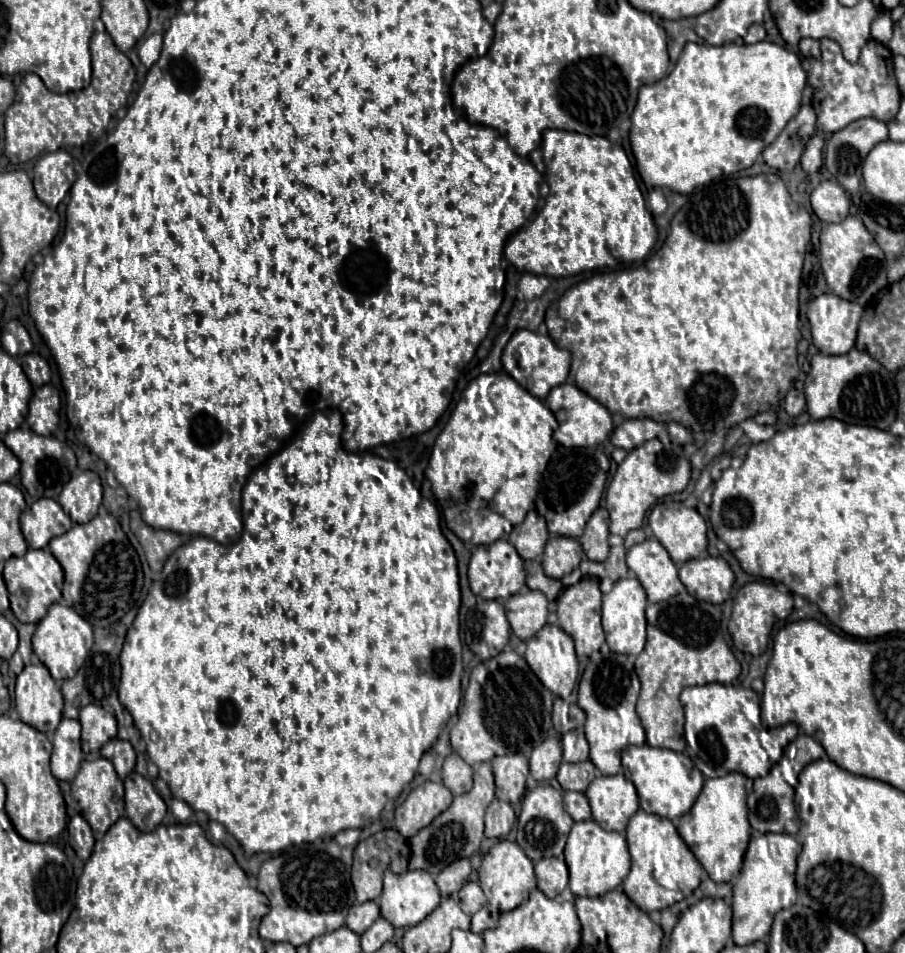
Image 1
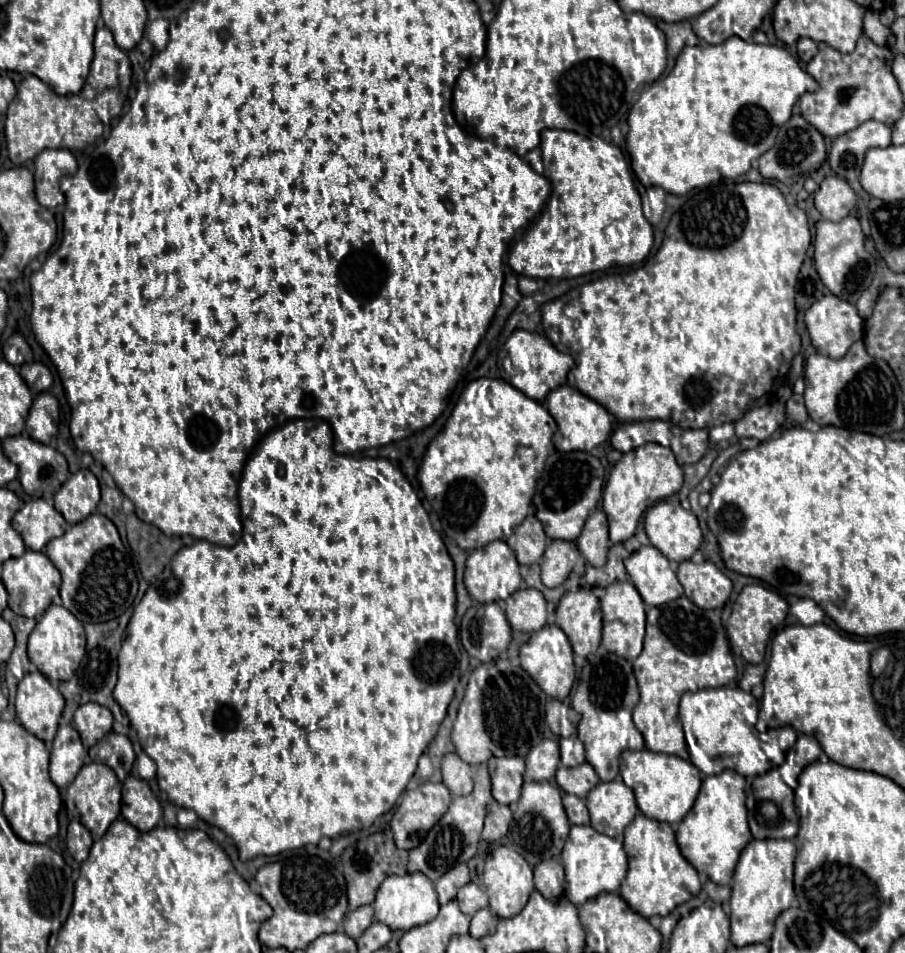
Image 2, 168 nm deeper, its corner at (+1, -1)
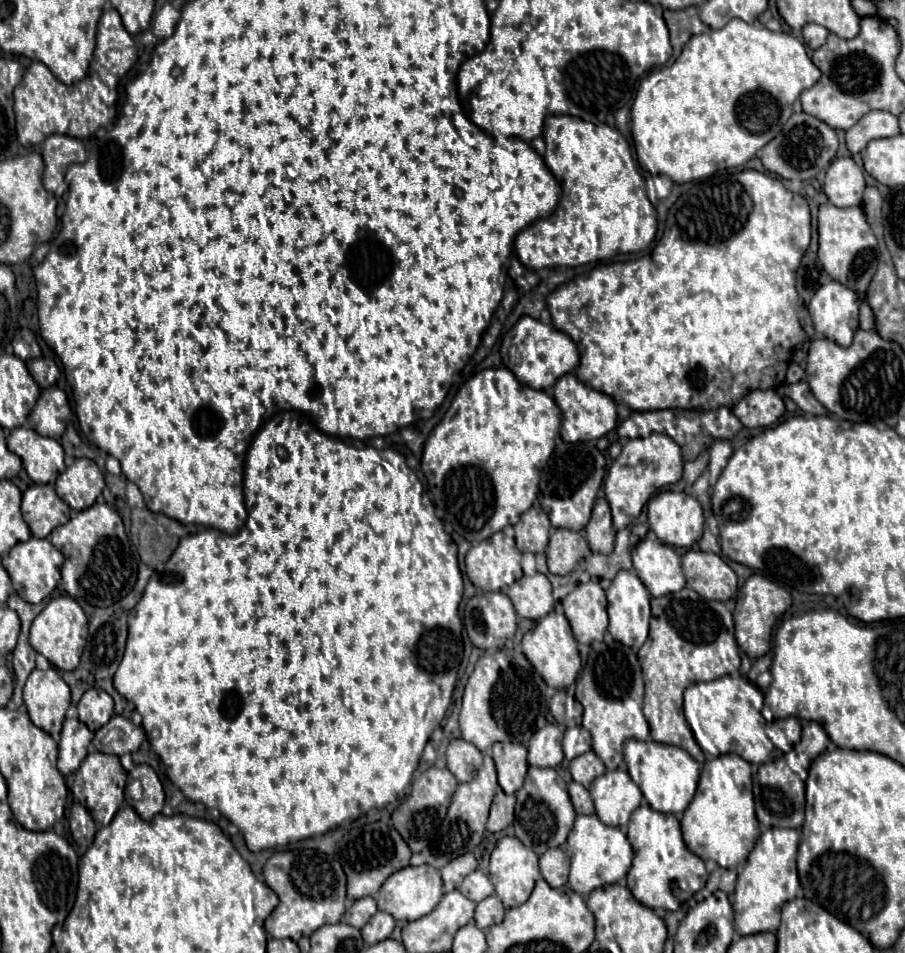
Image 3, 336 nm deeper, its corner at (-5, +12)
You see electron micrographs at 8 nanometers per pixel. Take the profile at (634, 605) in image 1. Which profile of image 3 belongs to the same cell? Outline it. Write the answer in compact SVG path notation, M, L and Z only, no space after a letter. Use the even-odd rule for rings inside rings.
M619 570L615 576L615 582L611 582L607 590L607 612L609 612L609 634L629 646L629 648L641 648L643 642L647 640L649 632L649 616L651 616L651 606L649 606L649 592L639 580L639 576L633 570Z

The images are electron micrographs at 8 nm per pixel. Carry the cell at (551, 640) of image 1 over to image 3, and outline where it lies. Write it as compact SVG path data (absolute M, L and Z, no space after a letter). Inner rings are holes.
M549 612L547 616L543 616L537 622L537 626L523 636L521 644L523 644L523 654L533 664L533 668L543 676L543 680L547 680L549 686L561 690L575 682L577 672L581 668L581 658L579 658L579 650L577 650L577 640L563 614Z

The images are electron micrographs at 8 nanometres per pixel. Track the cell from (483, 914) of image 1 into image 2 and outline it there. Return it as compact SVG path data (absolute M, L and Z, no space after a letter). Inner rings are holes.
M481 909L479 913L475 913L475 915L473 915L469 933L471 933L473 937L489 935L489 933L495 929L495 921L497 921L497 917L495 917L489 909Z

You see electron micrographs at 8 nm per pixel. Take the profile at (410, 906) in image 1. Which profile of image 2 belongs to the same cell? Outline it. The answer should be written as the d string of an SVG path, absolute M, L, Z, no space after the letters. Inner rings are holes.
M407 873L403 877L399 875L387 877L381 883L381 889L377 889L373 909L375 909L375 919L385 923L391 931L409 931L417 925L429 923L439 913L439 901L437 901L437 891L429 877L425 877L423 873Z

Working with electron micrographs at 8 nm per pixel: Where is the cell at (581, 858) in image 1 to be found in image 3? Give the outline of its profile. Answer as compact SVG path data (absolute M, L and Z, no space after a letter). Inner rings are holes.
M595 814L577 816L571 836L567 838L567 854L571 858L569 886L575 892L579 892L583 898L587 898L591 894L591 890L595 890L595 888L621 882L633 860L633 848L625 836L625 832L621 828L603 824Z

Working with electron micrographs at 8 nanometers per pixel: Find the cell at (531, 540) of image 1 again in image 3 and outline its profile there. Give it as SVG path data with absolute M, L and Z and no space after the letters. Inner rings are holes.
M535 502L523 516L521 520L515 524L515 540L517 540L517 548L521 552L543 552L547 548L547 540L549 540L549 518L547 514L541 510L541 506Z

